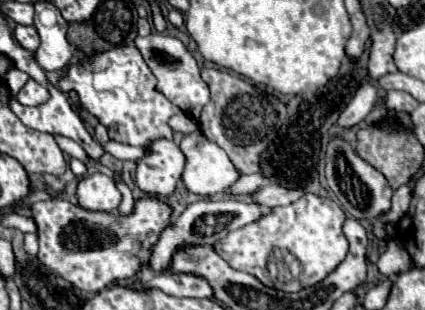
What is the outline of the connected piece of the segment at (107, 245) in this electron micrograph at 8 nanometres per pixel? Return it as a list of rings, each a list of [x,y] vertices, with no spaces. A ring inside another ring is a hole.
[[[62,198],[32,204],[32,218],[38,226],[38,260],[60,274],[72,286],[86,292],[102,292],[116,280],[132,278],[146,264],[152,246],[170,224],[170,206],[158,198],[142,198],[134,212],[118,216],[116,212],[90,212]]]

